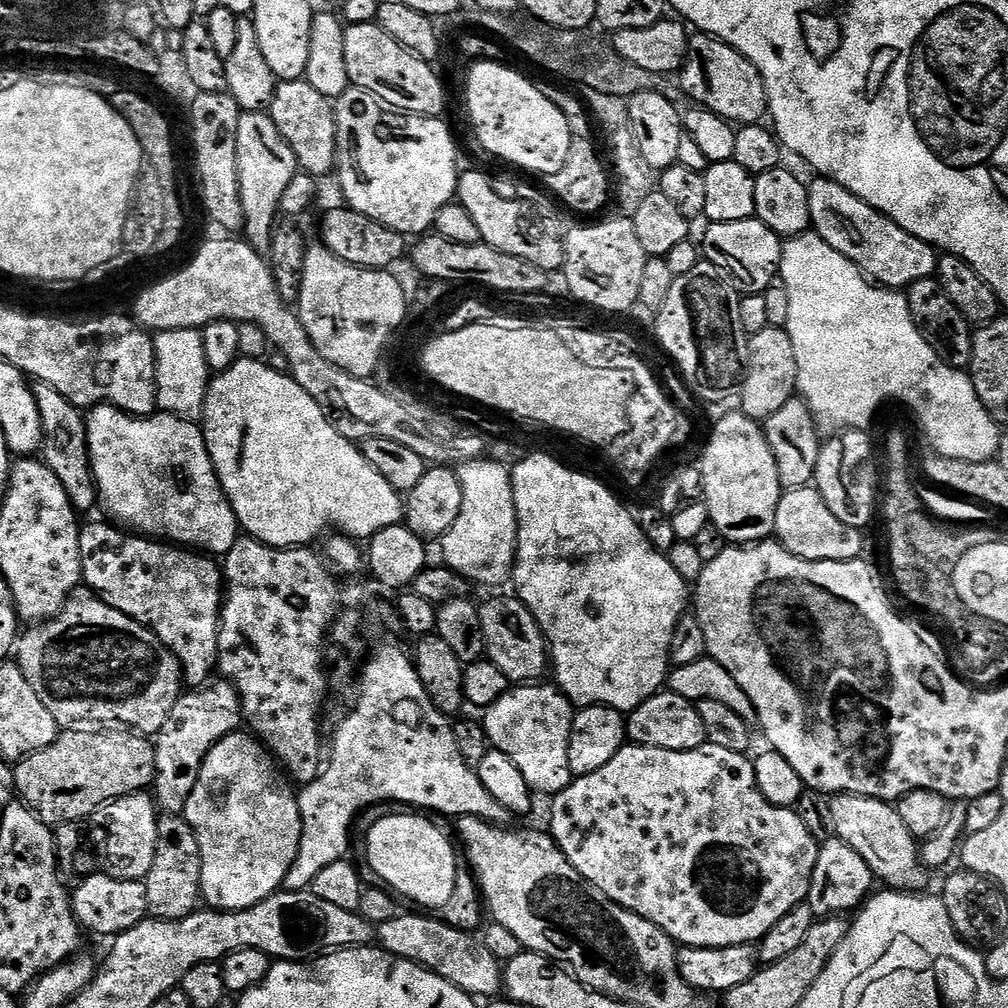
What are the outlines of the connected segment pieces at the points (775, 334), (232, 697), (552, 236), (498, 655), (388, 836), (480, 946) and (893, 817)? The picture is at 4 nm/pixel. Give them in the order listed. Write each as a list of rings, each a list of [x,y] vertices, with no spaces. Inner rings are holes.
[[[769,326],[766,330],[758,330],[758,334],[748,338],[748,367],[744,383],[738,389],[739,411],[757,422],[768,420],[770,414],[782,410],[782,406],[797,395],[797,378],[798,362],[794,358],[794,342],[790,342],[787,327]]]
[[[223,678],[180,695],[178,702],[174,702],[174,710],[170,710],[170,718],[166,718],[166,726],[162,726],[162,730],[154,737],[154,799],[161,813],[183,813],[190,794],[194,794],[194,782],[198,782],[206,754],[210,754],[219,740],[237,731],[241,724],[240,696],[236,687]]]
[[[467,170],[461,171],[456,194],[459,204],[466,206],[474,217],[483,243],[500,252],[526,258],[526,262],[534,262],[534,266],[549,274],[555,273],[555,268],[556,271],[563,269],[566,228],[560,225],[556,217],[557,205],[547,195],[544,197],[538,189],[524,184],[511,184],[508,180],[495,180],[484,172]]]
[[[509,594],[509,596],[496,596],[493,600],[488,600],[485,604],[479,605],[480,617],[482,618],[482,634],[484,635],[484,650],[487,659],[494,662],[494,666],[498,666],[498,670],[502,670],[502,674],[506,674],[506,678],[513,685],[523,686],[525,684],[531,684],[533,682],[540,682],[545,679],[544,671],[549,671],[550,668],[550,653],[548,650],[548,641],[544,638],[544,631],[540,629],[539,622],[534,618],[534,614],[530,614],[530,610],[522,603],[515,595]]]
[[[412,814],[416,816],[384,816],[372,829],[368,832],[368,864],[376,871],[377,881],[383,882],[397,897],[403,898],[405,896],[408,900],[413,900],[416,904],[421,904],[421,909],[424,910],[439,910],[442,906],[446,906],[446,902],[450,902],[450,898],[454,894],[454,886],[456,885],[456,874],[458,865],[456,865],[456,852],[452,849],[452,844],[448,841],[448,836],[436,824],[431,824],[427,820],[429,817],[424,814]]]
[[[408,912],[398,914],[394,918],[390,918],[390,922],[382,922],[378,925],[378,944],[387,955],[402,958],[409,964],[418,964],[421,969],[433,972],[437,978],[450,982],[454,988],[459,988],[461,993],[467,994],[473,998],[481,998],[480,996],[496,996],[501,995],[504,986],[504,970],[502,961],[494,958],[494,954],[490,954],[490,950],[486,950],[483,939],[479,935],[471,932],[463,932],[454,926],[444,923],[439,918],[433,918],[431,915],[420,914],[424,916],[415,916],[414,913]]]
[[[842,792],[831,797],[831,812],[834,814],[835,839],[846,842],[866,858],[873,877],[881,885],[898,892],[923,893],[928,884],[929,869],[924,867],[922,848],[917,837],[906,830],[899,807],[895,803],[874,796],[854,796]]]

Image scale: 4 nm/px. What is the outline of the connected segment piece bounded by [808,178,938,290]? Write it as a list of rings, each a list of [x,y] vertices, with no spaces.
[[[823,178],[813,181],[808,184],[808,197],[815,235],[834,246],[838,254],[855,264],[865,276],[893,290],[907,290],[914,282],[935,277],[938,252],[932,245],[902,230],[902,226],[895,224],[889,216],[883,216],[874,210],[874,206],[862,202],[862,198],[838,182]]]

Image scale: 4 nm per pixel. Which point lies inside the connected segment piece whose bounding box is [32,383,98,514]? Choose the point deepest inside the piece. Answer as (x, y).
(65, 448)

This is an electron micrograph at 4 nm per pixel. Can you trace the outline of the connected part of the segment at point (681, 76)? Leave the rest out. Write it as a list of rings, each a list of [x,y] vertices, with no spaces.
[[[689,35],[688,53],[678,73],[678,85],[689,101],[709,108],[736,126],[759,124],[769,115],[768,91],[762,74],[737,48],[717,36]]]

